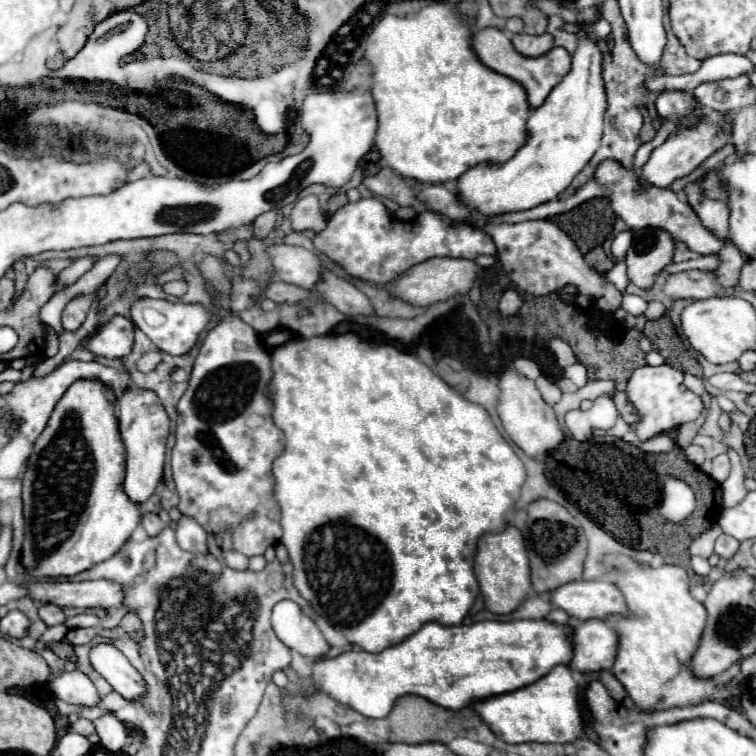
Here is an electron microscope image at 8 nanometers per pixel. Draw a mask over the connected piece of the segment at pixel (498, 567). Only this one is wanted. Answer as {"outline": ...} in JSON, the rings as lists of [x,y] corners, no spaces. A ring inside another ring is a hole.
{"outline":[[[508,523],[500,533],[490,533],[490,535],[486,533],[478,539],[478,551],[474,557],[474,573],[480,583],[486,609],[492,613],[508,615],[528,597],[532,589],[528,555],[526,555],[522,533],[512,523]]]}

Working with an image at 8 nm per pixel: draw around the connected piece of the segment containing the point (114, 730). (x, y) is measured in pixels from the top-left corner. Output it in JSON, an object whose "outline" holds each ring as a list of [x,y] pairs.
{"outline":[[[106,713],[94,721],[96,733],[100,735],[100,745],[112,753],[120,751],[126,743],[126,729],[118,717]]]}

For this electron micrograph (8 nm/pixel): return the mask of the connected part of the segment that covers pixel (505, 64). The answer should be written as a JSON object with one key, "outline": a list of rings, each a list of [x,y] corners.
{"outline":[[[482,29],[482,31],[474,31],[474,51],[480,57],[480,61],[494,69],[496,73],[502,73],[514,81],[518,81],[526,93],[528,93],[528,101],[530,107],[538,107],[542,105],[542,101],[546,101],[548,93],[562,81],[562,77],[570,71],[570,53],[564,47],[552,47],[550,53],[544,53],[542,57],[522,57],[522,53],[518,53],[512,43],[510,43],[510,35],[506,31],[500,29]]]}

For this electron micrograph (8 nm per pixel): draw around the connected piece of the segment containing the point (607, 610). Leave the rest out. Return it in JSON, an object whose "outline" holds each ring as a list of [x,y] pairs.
{"outline":[[[608,579],[570,581],[548,593],[550,603],[578,619],[606,619],[614,613],[628,613],[618,587]]]}

